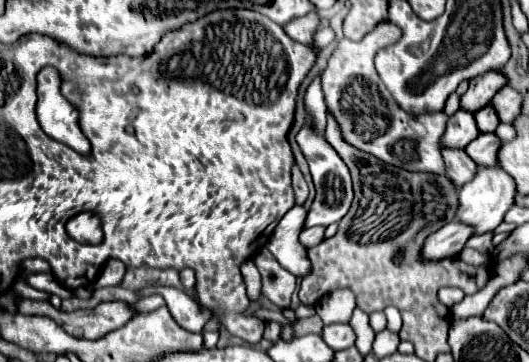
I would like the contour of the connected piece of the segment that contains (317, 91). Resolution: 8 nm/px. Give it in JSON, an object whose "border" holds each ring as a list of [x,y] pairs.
{"border":[[[321,74],[317,78],[313,78],[313,82],[309,84],[307,92],[305,92],[305,110],[309,114],[309,118],[313,120],[313,126],[323,132],[325,130],[325,110],[327,110],[327,104],[325,104],[325,96],[323,96],[323,90],[321,90]]]}

